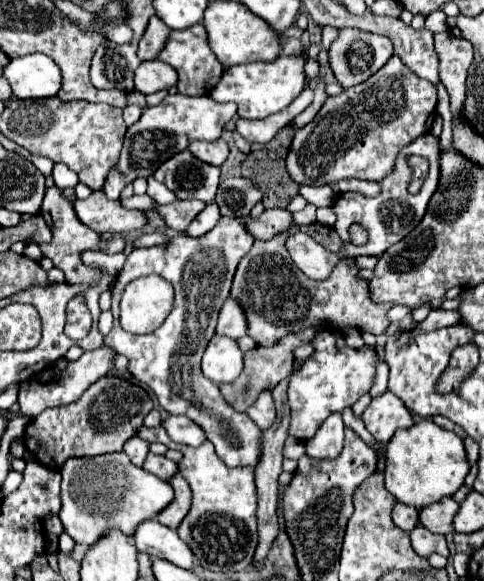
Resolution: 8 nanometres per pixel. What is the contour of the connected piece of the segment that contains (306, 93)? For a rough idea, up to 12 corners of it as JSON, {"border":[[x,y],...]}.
{"border":[[305,88],[283,112],[265,120],[237,120],[247,142],[269,142],[313,100]]}

